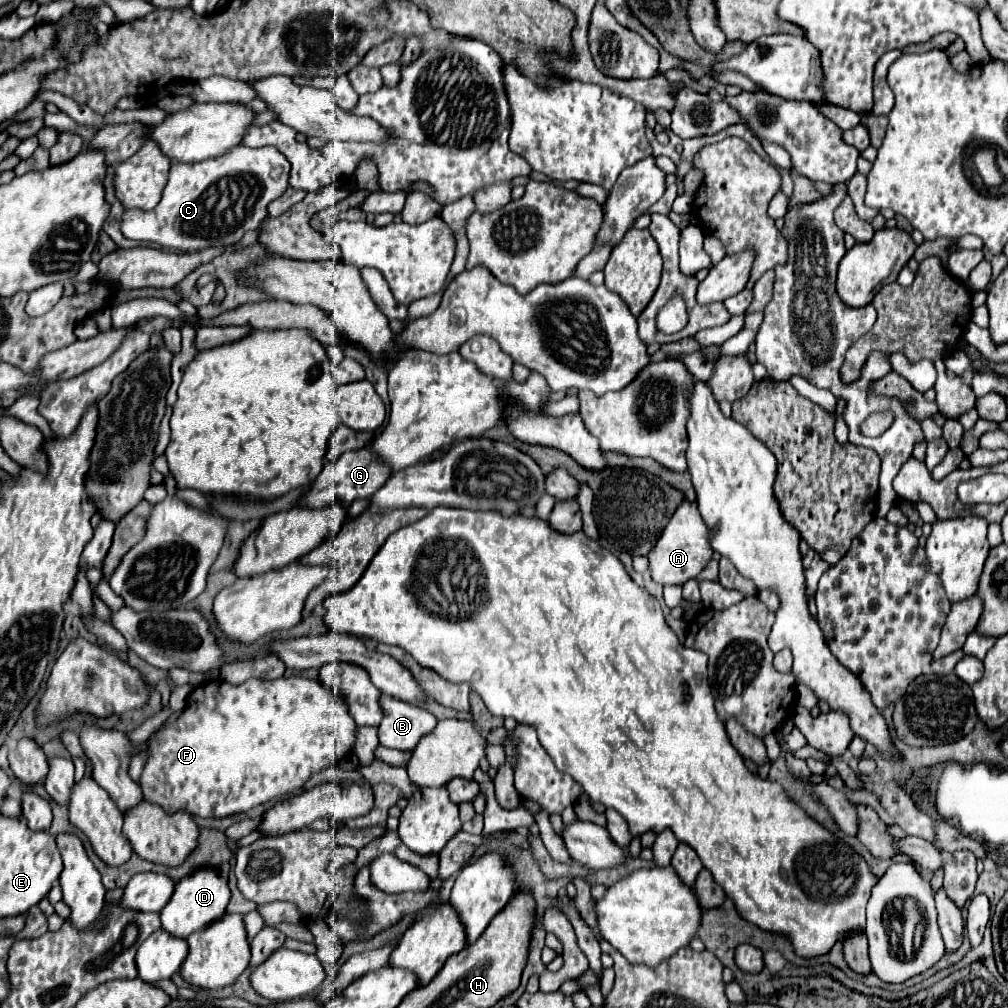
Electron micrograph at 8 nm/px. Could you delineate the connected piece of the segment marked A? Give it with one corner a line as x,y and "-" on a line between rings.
682,501
676,513
670,517
668,525
660,533
658,541
654,543
652,551
646,555
652,581
658,585
682,585
688,579
698,577
698,573
708,565
712,559
712,549
708,543
708,527
704,527
704,519
696,511
696,503

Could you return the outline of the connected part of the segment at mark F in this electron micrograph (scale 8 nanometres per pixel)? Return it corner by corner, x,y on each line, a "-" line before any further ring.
280,677
274,681
248,679
242,685
210,681
192,689
184,711
176,721
162,725
146,741
146,763
138,779
144,799
160,805
166,813
186,811
190,815
230,817
246,813
280,795
300,789
316,771
336,765
354,747
352,717
346,703
328,687
304,677

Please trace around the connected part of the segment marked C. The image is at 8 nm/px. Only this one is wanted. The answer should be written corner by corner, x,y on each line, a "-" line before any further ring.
244,145
232,147
224,155
200,161
200,163
172,163
168,183
162,191
162,201
152,211
126,209
122,215
120,231
132,241
152,241
166,249
178,249
184,253
202,251
208,247
230,247
242,239
246,231
258,229
268,217
268,205
288,189
290,163
276,147
250,149

